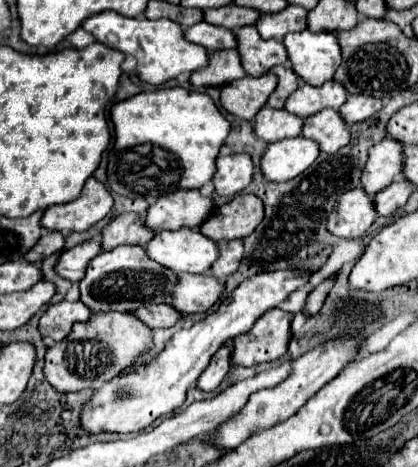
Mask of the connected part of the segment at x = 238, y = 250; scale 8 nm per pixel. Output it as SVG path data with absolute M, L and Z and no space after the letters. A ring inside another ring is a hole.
M232 240L232 242L220 242L218 244L218 260L212 264L212 276L218 280L224 280L224 276L230 276L236 272L240 258L244 256L244 246L242 240Z

